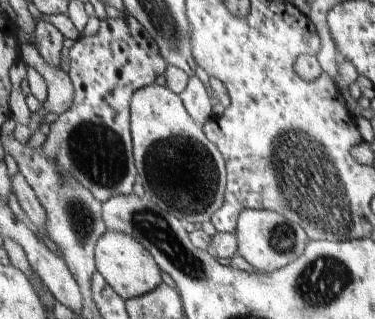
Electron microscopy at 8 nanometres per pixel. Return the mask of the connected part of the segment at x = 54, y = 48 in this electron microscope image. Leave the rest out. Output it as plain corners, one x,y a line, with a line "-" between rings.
40,20
35,30
35,44
48,64
61,68
64,35
54,24

